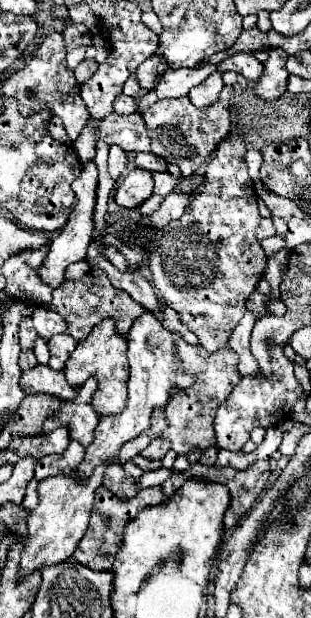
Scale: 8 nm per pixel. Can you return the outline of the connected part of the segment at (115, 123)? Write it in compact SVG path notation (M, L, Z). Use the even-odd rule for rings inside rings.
M112 112L98 128L106 144L118 144L126 152L150 152L150 138L140 114L120 116Z

